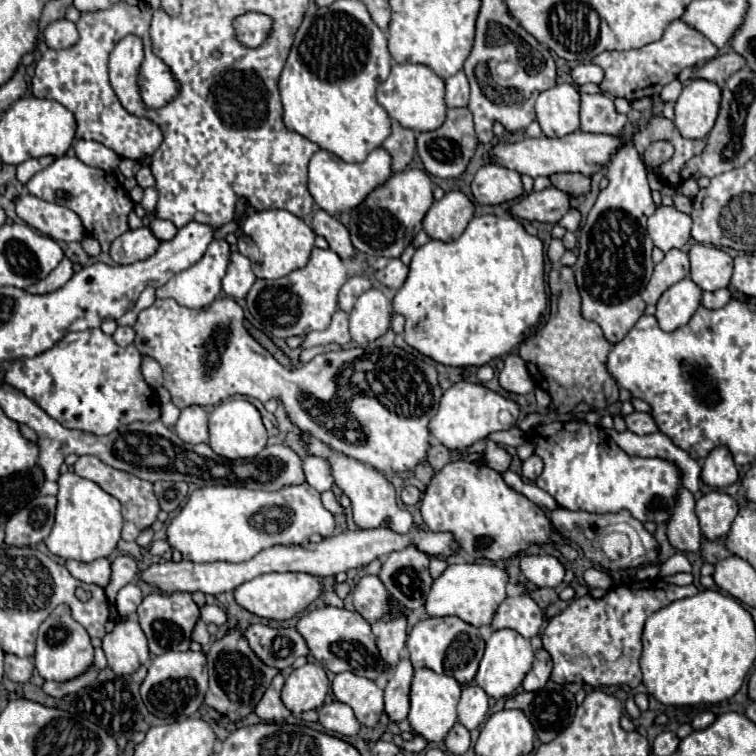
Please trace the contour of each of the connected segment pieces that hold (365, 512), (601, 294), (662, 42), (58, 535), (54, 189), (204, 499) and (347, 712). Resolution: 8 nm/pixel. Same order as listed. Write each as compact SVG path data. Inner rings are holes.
M300 433L302 439L306 441L306 451L312 455L312 457L320 457L324 459L328 465L330 465L330 473L334 477L334 483L336 487L350 499L352 503L352 515L354 515L354 523L358 529L378 529L378 527L388 527L392 529L394 533L398 535L404 535L410 531L412 527L412 515L398 507L398 501L396 501L396 489L394 485L386 479L386 475L382 475L378 469L354 459L354 457L348 457L340 451L336 451L334 447L330 447L328 443L320 441L318 437L314 437L312 433Z
M622 147L618 151L618 155L614 155L614 159L610 161L610 167L606 169L606 177L608 177L608 187L600 191L594 207L590 209L582 229L580 229L580 241L578 241L578 263L574 265L576 275L576 283L582 295L582 317L596 321L606 339L610 343L618 343L620 339L624 339L624 335L630 331L630 327L644 315L646 303L642 299L642 289L646 287L646 283L650 281L650 275L654 271L654 263L652 263L652 249L654 243L648 237L646 231L646 221L648 215L652 215L656 211L656 205L652 201L650 195L650 187L648 187L648 177L646 177L646 167L640 159L640 155L634 151L634 147Z
M676 19L670 23L670 27L664 31L662 39L648 43L640 49L628 49L628 51L604 51L592 59L594 65L600 65L604 69L604 79L600 83L600 91L608 93L612 97L622 97L628 101L636 101L642 97L658 95L660 89L674 81L680 71L686 67L700 67L706 61L714 59L718 55L718 47L708 39L702 37L700 31L686 25L682 19Z
M68 471L58 479L58 509L56 509L56 523L52 533L46 537L46 547L52 555L62 559L76 559L76 561L96 561L100 557L110 557L120 541L122 531L122 507L118 499L102 491L96 483L78 477L76 473Z
M62 155L62 157L54 159L54 163L48 165L46 169L42 169L40 173L36 173L26 183L26 187L32 195L36 195L44 201L56 203L56 205L64 205L70 211L74 211L80 217L86 233L90 237L98 239L104 253L108 253L110 243L116 237L130 231L128 215L134 211L134 203L132 203L130 195L126 193L126 189L116 181L116 177L112 173L90 167L90 165L82 163L78 157Z
M308 483L286 485L278 491L214 485L192 491L184 509L168 525L168 543L194 563L240 563L272 545L302 545L312 533L332 535L334 517L322 507L320 493Z
M340 701L322 705L318 709L318 715L320 715L320 723L326 731L346 735L346 737L354 737L360 733L360 723L356 721L352 709Z

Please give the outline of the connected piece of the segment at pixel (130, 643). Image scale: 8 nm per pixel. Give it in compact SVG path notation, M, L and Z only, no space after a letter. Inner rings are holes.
M136 617L118 619L114 629L102 637L102 649L108 659L108 667L118 675L132 675L142 663L150 659L146 637Z

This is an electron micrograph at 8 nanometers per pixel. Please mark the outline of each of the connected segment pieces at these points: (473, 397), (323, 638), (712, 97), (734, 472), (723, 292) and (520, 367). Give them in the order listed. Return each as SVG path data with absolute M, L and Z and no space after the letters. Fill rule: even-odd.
M458 381L448 391L444 391L440 409L438 409L436 417L430 421L430 431L448 449L462 451L482 439L486 439L490 433L508 431L508 429L516 427L518 417L520 417L520 405L516 401L506 399L500 393L488 389L480 383Z
M336 607L314 609L312 613L306 613L300 617L296 629L306 639L314 659L332 673L350 671L354 675L376 681L378 677L382 677L388 671L388 665L384 663L384 659L380 657L380 651L376 647L370 623L358 611L336 609Z
M692 79L674 105L674 125L688 139L704 139L718 117L722 89L706 79Z
M716 447L704 461L702 481L710 487L728 487L738 479L738 469L726 447Z
M728 287L712 291L712 293L706 293L706 291L702 293L702 305L706 309L722 309L730 299L732 299L732 293Z
M512 353L506 357L504 369L500 373L500 385L510 393L520 393L520 395L534 391L534 381L520 355Z

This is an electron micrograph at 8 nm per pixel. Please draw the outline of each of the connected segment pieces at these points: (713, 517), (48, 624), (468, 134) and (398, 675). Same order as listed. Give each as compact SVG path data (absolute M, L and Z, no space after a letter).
M710 491L696 501L696 515L700 529L708 539L724 537L730 531L734 517L738 515L738 503L722 491Z
M60 607L52 611L40 625L38 639L36 639L36 653L34 653L34 665L38 673L44 679L52 681L66 681L82 675L94 661L94 649L90 645L90 637L86 629L72 619L68 607Z
M466 107L460 109L448 109L448 117L444 121L442 127L428 131L428 133L418 133L416 137L416 147L418 147L418 155L424 163L424 169L434 175L434 177L442 177L442 179L456 179L460 177L476 147L478 147L478 139L474 133L474 121L472 121L472 113Z
M402 657L384 689L384 711L394 723L404 721L408 717L410 683L412 683L412 665L408 657Z

